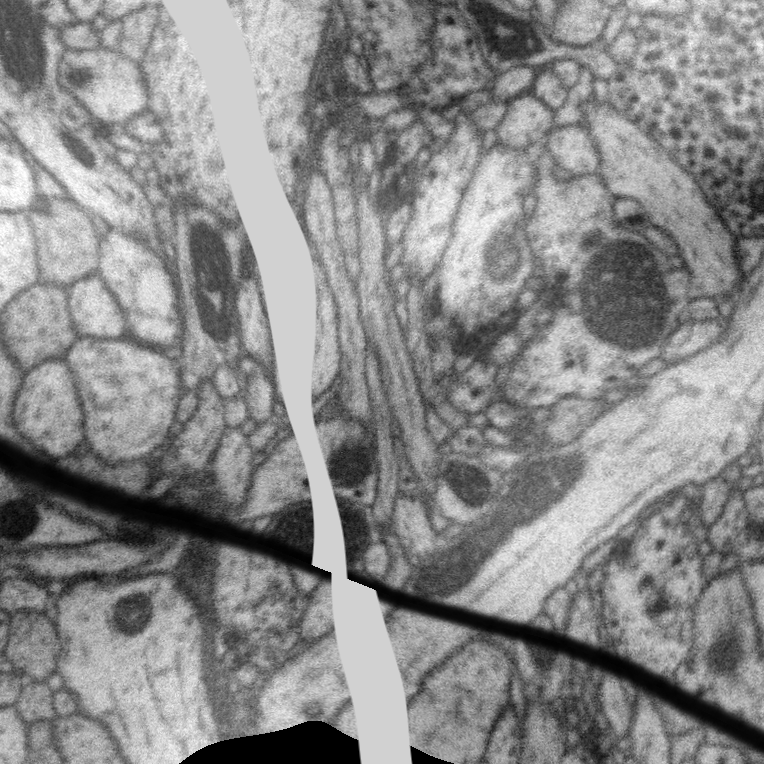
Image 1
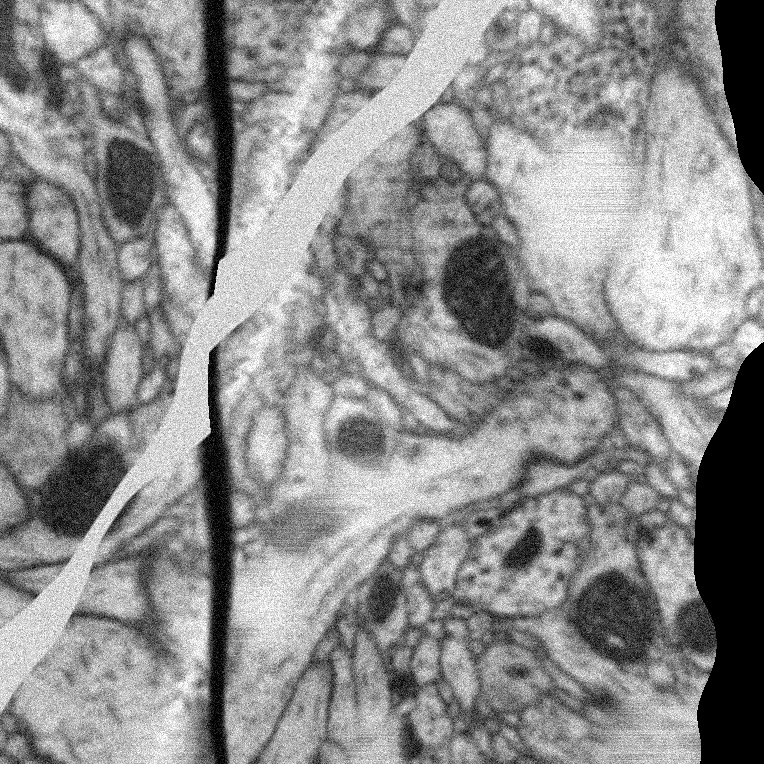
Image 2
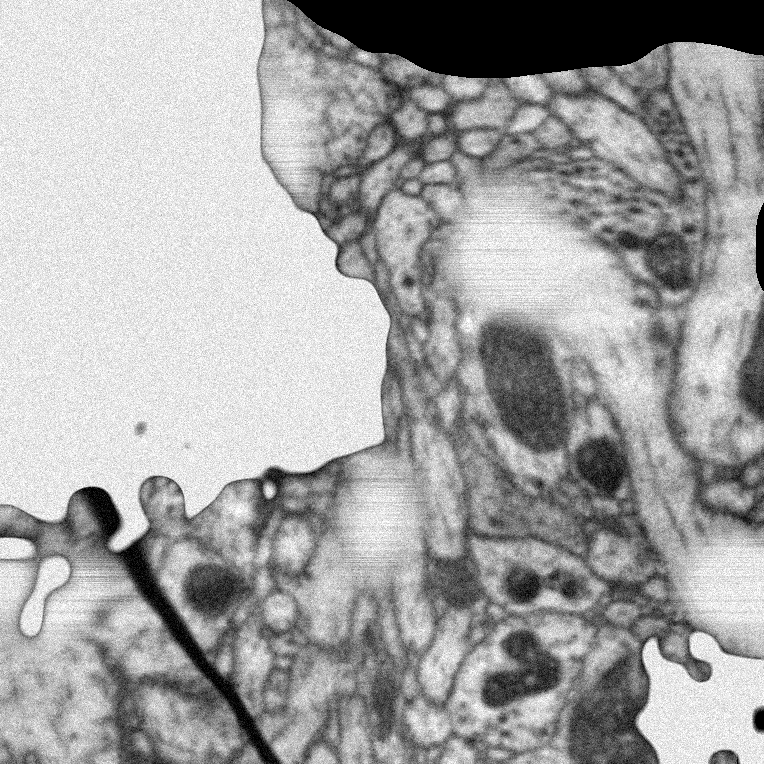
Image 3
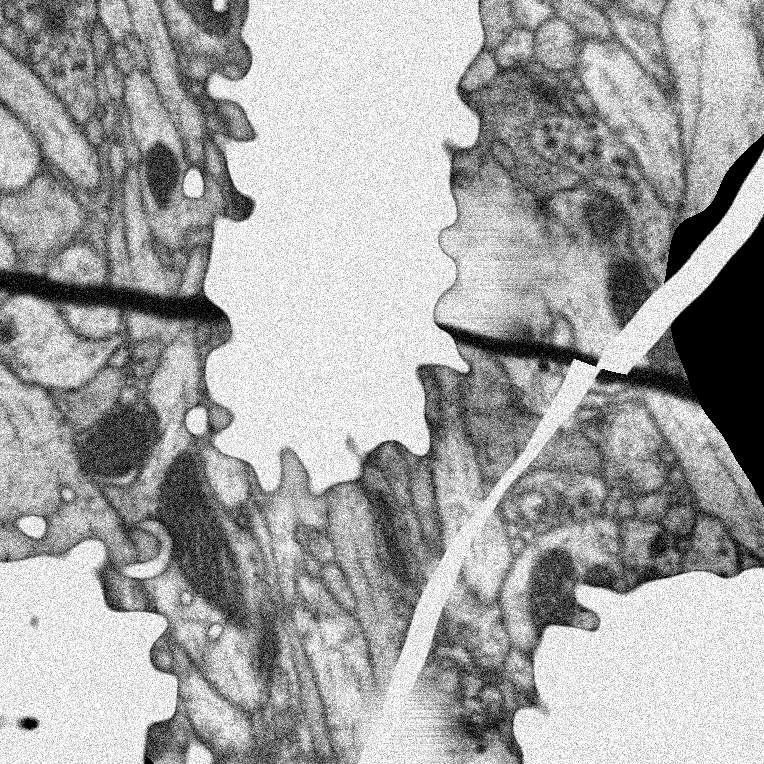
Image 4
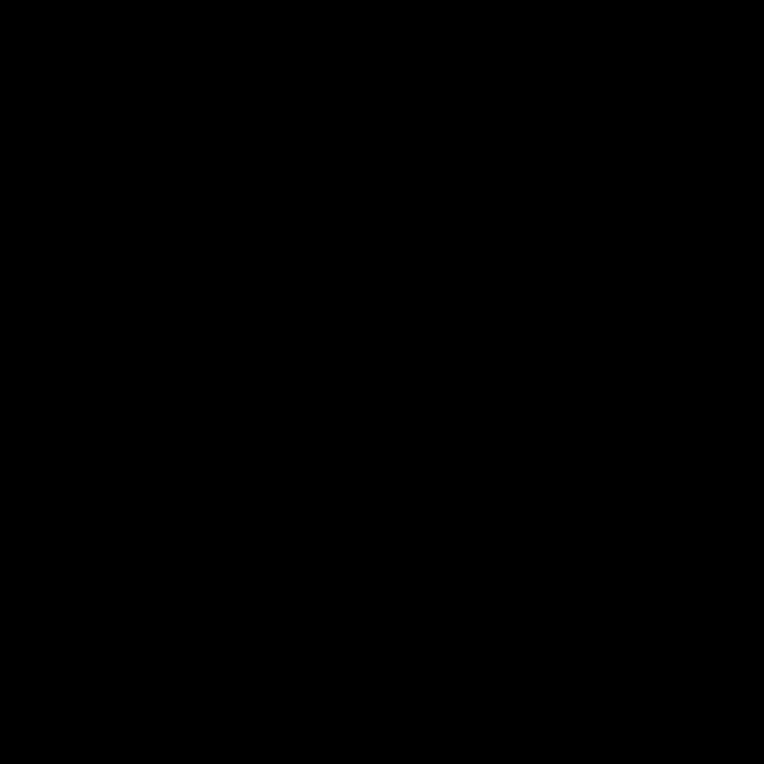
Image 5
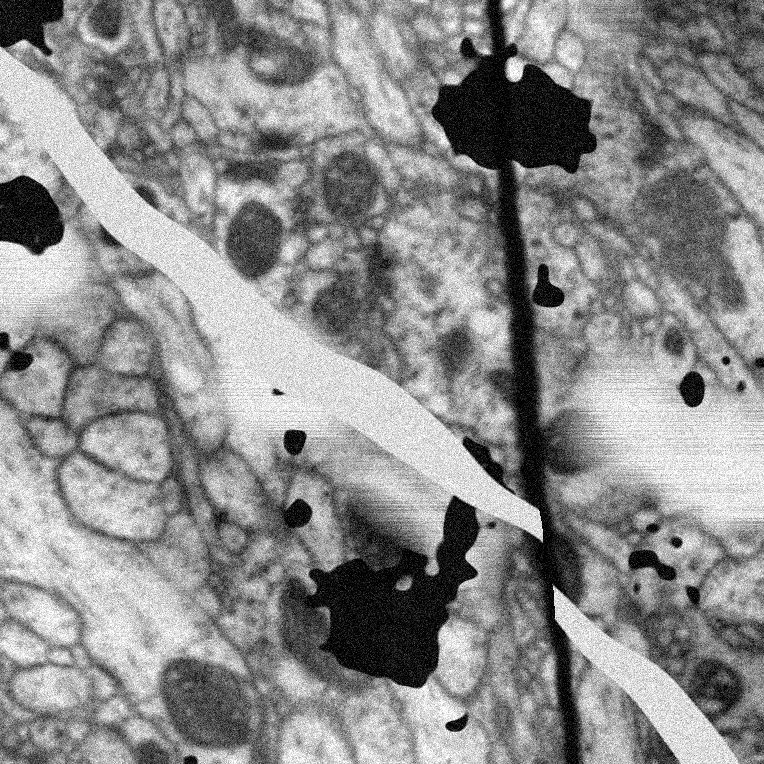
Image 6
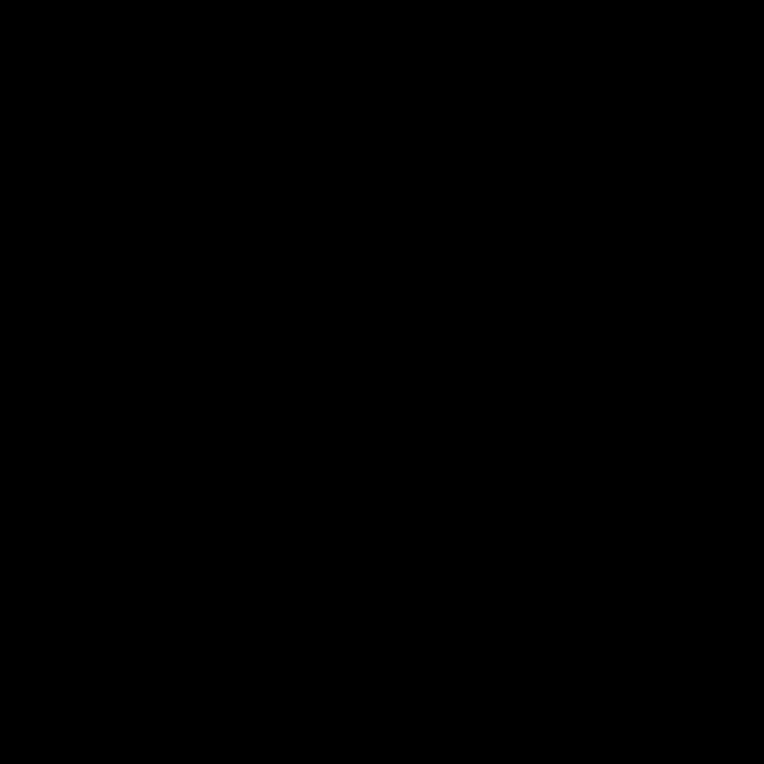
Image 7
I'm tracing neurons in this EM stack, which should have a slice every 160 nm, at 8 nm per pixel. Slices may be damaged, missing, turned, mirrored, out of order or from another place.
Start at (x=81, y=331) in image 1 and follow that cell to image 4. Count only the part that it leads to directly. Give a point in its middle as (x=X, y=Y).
(x=77, y=275)

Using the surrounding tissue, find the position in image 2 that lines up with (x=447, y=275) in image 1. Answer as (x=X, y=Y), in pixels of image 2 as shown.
(x=337, y=226)

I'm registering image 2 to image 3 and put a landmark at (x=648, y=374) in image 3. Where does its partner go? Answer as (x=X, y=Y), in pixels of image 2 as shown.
(x=593, y=284)

